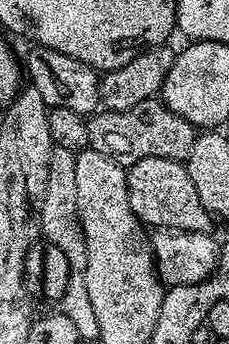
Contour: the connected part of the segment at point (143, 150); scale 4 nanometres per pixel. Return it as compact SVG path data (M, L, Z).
M159 99L138 102L125 112L100 110L88 120L88 143L98 154L114 158L114 162L131 166L142 162L142 158L170 158L187 161L190 146L194 146L198 130L186 118L174 114Z

